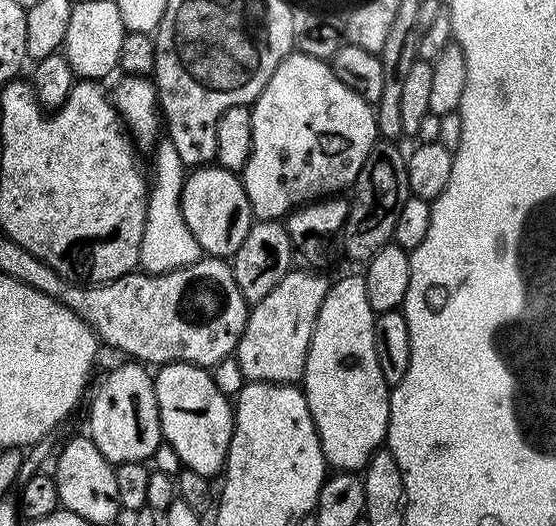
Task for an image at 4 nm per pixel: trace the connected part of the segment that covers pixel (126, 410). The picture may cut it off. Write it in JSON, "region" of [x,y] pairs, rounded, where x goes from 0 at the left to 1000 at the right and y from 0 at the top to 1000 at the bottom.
{"region":[[[218,686],[183,724],[160,774],[158,833],[205,884],[228,878],[255,880],[273,875],[293,846],[288,785],[281,766],[281,736],[270,700],[252,686]]]}

